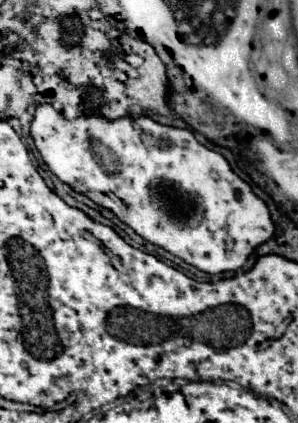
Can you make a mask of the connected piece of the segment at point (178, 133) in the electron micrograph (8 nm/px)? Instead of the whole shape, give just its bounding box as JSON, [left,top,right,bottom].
[30,105,276,275]

